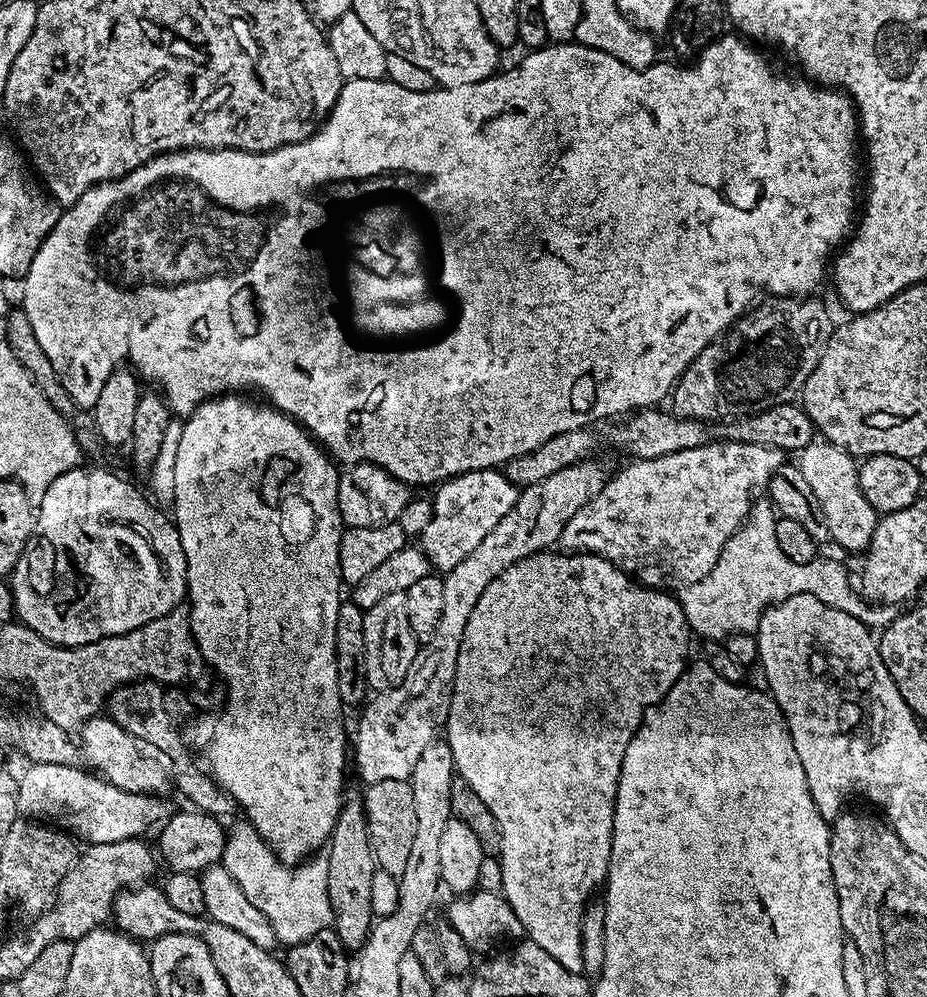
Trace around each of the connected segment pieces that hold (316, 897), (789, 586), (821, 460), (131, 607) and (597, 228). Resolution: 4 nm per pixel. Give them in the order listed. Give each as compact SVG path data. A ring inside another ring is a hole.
M240 822L225 835L222 867L238 882L242 894L272 924L281 945L291 946L309 940L333 923L328 897L328 865L312 858L299 866L283 864L247 822Z
M768 498L757 499L740 529L720 551L714 570L679 593L678 599L686 614L686 622L695 635L697 632L705 636L703 639L708 642L722 642L730 634L755 633L764 611L794 594L810 594L834 606L834 610L842 610L858 618L872 630L883 630L890 621L896 619L897 605L865 600L854 587L853 581L852 584L848 581L848 572L842 565L836 564L831 568L821 562L790 562L790 558L778 550L778 538L774 538L777 519L778 513L771 501Z
M815 440L799 453L798 460L800 460L800 474L807 486L805 489L816 503L822 521L826 525L827 535L830 538L833 537L835 542L846 550L865 551L870 538L873 536L873 530L876 528L878 513L873 510L865 496L861 494L859 467L855 459L845 449L825 440Z
M77 466L72 471L54 478L43 496L38 500L38 511L34 516L34 531L28 538L28 544L24 552L18 558L10 577L10 591L12 594L12 607L14 616L19 623L24 624L32 631L36 631L42 638L52 644L59 644L62 648L81 648L88 643L96 643L107 636L124 635L128 631L138 630L146 623L152 623L155 619L162 618L183 605L188 591L188 567L186 566L186 554L182 550L180 535L175 523L168 520L163 511L158 510L147 495L140 496L140 492L132 484L127 484L120 476L107 472L104 468L84 468Z
M724 34L724 35L721 35L721 37L720 37L720 39L719 39L719 40L715 40L715 42L713 42L713 43L712 43L712 44L709 44L709 45L708 45L708 47L707 47L707 48L705 48L705 49L703 49L703 51L701 51L701 52L700 52L700 53L699 53L699 56L698 56L698 59L700 59L700 61L698 61L698 62L697 62L697 64L692 64L692 65L690 65L690 66L689 66L689 68L675 68L675 66L674 66L674 65L672 65L672 64L663 64L663 62L657 62L657 63L655 63L655 64L652 64L652 65L651 65L651 66L649 66L649 68L641 68L641 69L638 69L638 68L631 68L631 67L630 67L630 66L626 66L626 65L625 65L625 64L623 64L623 63L622 63L622 62L618 62L618 58L614 58L614 57L613 57L613 56L611 56L611 55L610 55L610 54L606 54L606 53L605 53L605 52L603 52L603 51L602 51L602 50L594 50L594 49L593 49L593 48L587 48L587 47L586 47L586 45L585 45L585 44L577 44L577 43L575 43L575 42L556 42L556 43L553 43L553 44L552 44L552 45L551 45L551 46L545 46L545 47L542 47L542 48L537 48L537 49L535 49L535 50L532 50L532 51L529 51L529 52L528 52L528 53L527 53L527 55L528 55L528 57L526 57L526 58L525 58L525 60L524 60L524 61L522 61L522 62L521 62L521 64L520 64L520 68L512 68L512 69L510 69L510 70L509 70L509 72L503 72L503 70L500 70L500 71L497 71L497 72L496 72L496 73L495 73L495 74L493 74L493 75L491 75L491 76L487 76L487 77L486 77L486 79L485 79L485 80L483 80L483 81L482 81L482 82L478 82L478 83L477 83L477 84L467 84L467 85L466 85L466 86L458 86L458 87L457 87L457 88L446 88L446 87L443 87L443 86L440 86L440 87L437 87L437 88L436 88L436 89L435 89L435 90L433 90L433 91L430 91L430 92L426 92L426 93L414 93L414 92L413 92L413 91L411 91L411 90L406 90L406 89L403 89L403 88L402 88L402 86L398 86L398 85L396 85L396 84L395 84L395 83L394 83L394 81L392 81L392 80L390 80L390 79L389 79L389 78L385 78L385 79L382 79L382 80L345 80L345 82L344 82L344 85L343 85L343 86L342 86L342 90L341 90L341 91L340 91L340 93L339 93L339 94L338 94L338 98L337 98L337 99L336 99L336 101L335 101L335 102L334 102L334 106L333 106L333 107L332 107L332 111L331 111L331 112L329 112L329 113L328 113L328 115L327 115L327 117L326 117L326 119L325 119L325 120L324 120L324 121L323 121L323 123L321 123L321 124L324 124L324 123L325 123L325 124L324 124L324 125L322 125L322 126L321 126L321 128L319 128L319 127L317 127L317 128L316 128L316 129L315 129L315 131L313 131L313 133L312 133L312 135L311 135L311 136L307 136L307 137L306 137L306 139L305 139L305 140L303 140L303 141L302 141L302 142L298 142L298 143L297 143L297 144L283 144L283 146L282 146L282 147L281 147L281 148L275 148L275 150L273 150L273 152L243 152L243 151L242 151L242 150L238 150L238 149L237 149L237 148L198 148L198 147L195 147L195 146L184 146L184 147L181 147L181 148L180 148L180 149L179 149L179 150L168 150L168 160L166 160L166 158L162 158L162 157L160 157L160 162L154 162L154 168L147 168L147 166L146 166L146 172L142 172L142 176L144 176L144 180L146 180L146 182L138 182L138 178L131 178L131 180L132 180L132 182L122 182L122 181L121 181L121 180L120 180L120 179L119 179L119 178L117 178L117 179L114 179L114 180L102 180L102 181L100 181L100 183L98 183L98 184L96 184L96 185L95 185L95 186L93 186L93 187L92 187L92 188L88 188L88 189L86 189L86 191L84 191L84 193L85 193L85 194L86 194L86 202L84 202L84 204L82 204L82 206L68 206L68 207L65 207L65 208L64 208L64 209L63 209L63 211L61 211L61 212L60 212L60 213L59 213L59 215L57 215L57 217L56 217L56 224L55 224L55 225L54 225L54 226L53 226L53 227L52 227L52 229L51 229L51 230L50 230L50 232L49 232L49 234L48 234L48 236L47 236L47 237L46 237L46 238L45 238L45 240L44 240L44 241L43 241L43 242L41 242L41 243L40 243L40 248L39 248L39 249L38 249L38 250L37 250L37 252L36 252L36 253L35 253L35 254L34 254L34 258L33 258L33 259L32 259L32 261L31 261L31 262L30 262L30 266L29 266L29 267L28 267L28 270L27 270L27 272L25 272L25 273L23 273L23 276L22 276L22 281L23 281L23 280L24 280L24 316L25 316L25 318L26 318L26 319L28 319L28 324L29 324L29 326L30 326L30 327L32 327L32 336L33 336L33 338L34 338L34 339L36 339L36 344L37 344L37 346L38 346L38 347L40 347L40 348L41 348L41 350L42 350L42 351L44 351L44 356L45 356L45 358L46 358L46 359L48 359L48 360L49 360L49 362L50 362L50 363L52 363L52 372L53 372L53 374L54 374L54 375L56 375L56 376L57 376L57 378L58 378L58 379L60 379L60 384L61 384L61 386L62 386L62 387L64 387L64 392L65 392L65 394L66 394L66 395L68 395L68 396L69 396L69 398L70 398L70 399L72 399L72 400L73 400L73 402L74 402L74 403L76 403L76 404L77 404L77 406L78 406L78 407L80 407L80 408L84 408L84 410L90 410L90 409L92 409L92 408L93 408L93 407L94 407L94 406L95 406L95 405L96 405L96 403L97 403L97 402L98 402L98 394L102 394L102 386L103 386L103 385L104 385L104 383L105 383L105 382L106 382L106 381L108 381L108 379L109 379L109 378L110 378L110 374L111 374L111 373L112 373L112 372L115 372L115 371L117 371L117 369L119 369L119 368L120 368L120 367L121 367L121 365L123 365L123 364L120 364L120 363L122 363L122 362L123 362L123 360L124 360L124 359L126 359L126 358L127 358L127 356L129 356L129 358L130 358L130 359L132 359L132 364L133 364L133 365L131 365L131 367L132 367L132 368L133 368L133 369L134 369L134 372L135 372L135 374L136 374L136 376L137 376L137 377L140 377L140 378L143 378L143 379L144 379L144 380L145 380L145 381L147 381L147 380L146 380L146 379L148 379L148 380L153 380L153 382L154 382L154 383L156 383L156 384L161 384L161 386L160 386L160 385L156 385L156 386L159 386L159 387L160 387L160 388L161 388L161 389L162 389L162 395L163 395L163 397L164 397L164 399L165 399L165 401L166 401L166 403L167 403L167 406L168 406L168 411L169 411L169 413L171 413L171 415L172 415L172 416L173 416L173 417L176 417L176 416L180 416L180 417L179 417L179 418L187 418L187 417L189 417L189 416L191 416L191 415L192 415L192 412L193 412L193 410L194 410L194 409L195 409L195 408L196 408L196 407L197 407L197 406L198 406L198 405L199 405L199 404L202 404L202 403L204 403L204 402L205 402L205 401L206 401L206 400L208 400L208 399L209 399L209 398L219 398L219 397L221 397L221 396L223 396L223 395L225 395L225 394L240 394L240 393L243 393L243 392L244 392L244 391L245 391L245 390L244 390L244 389L243 389L243 388L257 388L257 390L258 390L258 391L260 391L260 392L265 392L265 394L266 394L266 395L268 395L268 396L269 396L269 398L270 398L270 399L272 399L272 400L269 400L269 401L270 401L270 404L271 404L271 407L273 407L273 408L275 408L275 409L277 409L277 410L279 410L279 411L281 411L281 412L283 412L283 413L284 413L284 415L286 415L286 416L288 416L288 417L291 417L291 418L292 418L292 419L293 419L293 420L295 420L295 421L296 421L296 423L297 423L297 424L299 424L299 425L300 425L300 427L301 427L301 428L303 428L303 429L305 429L305 430L306 430L306 431L307 431L307 433L308 433L308 435L309 435L309 436L311 436L311 437L312 437L312 439L313 439L313 440L315 440L315 441L317 441L317 442L319 442L319 443L320 443L320 444L321 444L321 445L323 445L323 447L324 447L324 448L325 448L325 449L326 449L326 451L327 451L327 453L328 453L328 455L329 455L329 457L331 457L331 459L332 459L332 460L333 460L333 461L336 461L336 462L339 462L339 463L340 463L340 464L341 464L341 465L343 465L343 464L342 464L342 463L344 463L344 466L351 466L351 465L353 465L353 464L373 464L373 465L374 465L374 466L378 466L378 467L379 467L379 468L381 468L381 469L382 469L382 470L384 470L384 471L386 471L386 472L388 472L388 473L389 473L389 475L391 475L391 476L392 476L392 477L393 477L393 478L395 478L395 480L399 480L399 481L400 481L400 483L401 483L401 484L407 484L407 485L409 485L409 486L415 486L415 484L432 484L432 485L431 485L431 486L436 486L436 485L439 485L439 484L440 484L440 483L441 483L441 482L443 482L443 481L445 481L445 480L450 480L450 479L452 479L452 477L453 477L453 476L460 476L460 475L462 475L462 473L463 473L463 472L480 472L480 471L481 471L481 470L482 470L482 469L483 469L483 468L491 468L491 469L493 469L493 470L496 470L496 469L499 469L499 468L500 468L500 467L501 467L501 466L503 466L503 465L505 465L505 464L507 464L507 463L508 463L508 461L510 461L510 460L513 460L513 458L514 458L514 457L515 457L515 456L521 456L521 455L522 455L522 454L526 454L526 453L527 453L527 452L529 452L529 451L530 451L530 450L534 450L534 449L535 449L535 448L537 448L537 447L538 447L538 446L542 446L542 442L546 442L546 441L547 441L547 440L549 440L549 439L550 439L550 438L554 438L554 437L555 437L555 436L557 436L557 435L558 435L558 434L566 434L566 433L567 433L567 432L569 432L569 431L570 431L570 430L578 430L578 429L579 429L579 428L586 428L586 427L589 427L589 426L592 426L592 425L595 425L595 423L594 423L594 422L595 422L595 420L604 420L604 419L606 419L606 418L607 418L607 416L616 416L616 415L618 415L618 414L619 414L619 412L624 412L624 413L623 413L623 414L632 414L632 413L635 413L635 412L636 412L636 411L637 411L637 410L639 410L639 409L641 409L641 408L650 408L650 407L653 407L653 406L656 406L656 405L659 405L659 404L660 404L660 403L661 403L661 402L660 402L660 401L659 401L659 400L660 400L660 399L662 399L662 398L663 398L663 396L664 396L664 399L665 399L665 397L667 397L667 396L668 396L668 395L669 395L669 393L671 393L671 391L672 391L672 389L673 389L673 388L675 388L675 387L676 387L676 382L677 382L677 380L679 380L679 379L680 379L680 376L681 376L681 374L683 374L683 372L685 372L685 370L686 370L686 369L687 369L687 368L688 368L688 367L689 367L689 366L690 366L690 362L694 362L694 358L698 358L698 354L702 354L702 350L706 350L706 346L710 346L710 345L711 345L711 344L715 344L715 343L717 343L717 341L719 341L719 340L720 340L720 339L721 339L721 337L723 337L723 336L724 336L724 335L725 335L725 333L727 333L727 331L728 331L728 329L729 329L729 328L731 328L731 327L732 327L732 325L733 325L733 324L735 324L735 323L736 323L736 321L737 321L737 320L739 320L739 319L740 319L740 317L741 317L741 316L743 316L743 315L744 315L744 313L745 313L745 312L747 312L747 311L749 311L749 309L751 309L751 308L752 308L752 307L753 307L753 305L755 305L755 304L756 304L756 303L757 303L757 300L758 300L758 297L756 297L756 295L758 295L758 294L759 294L759 292L760 292L760 291L762 291L762 290L763 290L763 288L765 288L765 290L766 290L766 291L768 291L768 292L769 292L769 293L768 293L768 294L767 294L767 295L768 295L768 296L769 296L769 297L772 297L772 298L804 298L804 297L807 297L807 296L808 296L808 295L809 295L809 294L812 294L812 293L808 293L808 292L812 292L812 291L814 291L814 290L815 290L815 288L816 288L816 287L818 287L818 286L819 286L819 284L820 284L820 283L822 283L822 282L823 282L823 280L824 280L824 276L825 276L825 280L826 280L826 273L827 273L827 272L828 272L828 271L829 271L829 268L830 268L830 261L831 261L831 260L832 260L832 259L833 259L833 256L834 256L834 253L835 253L835 252L836 252L836 251L837 251L837 249L839 249L839 248L840 248L840 247L841 247L841 245L843 245L843 244L844 244L844 243L845 243L845 241L847 241L847 240L848 240L848 239L849 239L849 236L850 236L850 233L851 233L851 232L852 232L852 231L853 231L853 228L854 228L854 217L855 217L855 216L856 216L856 215L857 215L857 212L858 212L858 200L857 200L857 204L856 204L856 148L857 148L857 152L858 152L858 113L857 113L857 111L856 111L856 109L855 109L855 107L854 107L854 105L853 105L853 103L852 103L852 101L851 101L851 99L849 99L849 97L848 97L848 96L847 96L847 95L844 95L844 94L841 94L841 93L840 93L840 92L839 92L839 91L836 91L836 90L833 90L833 89L831 89L831 88L829 88L829 87L827 87L827 86L817 86L817 85L816 85L816 84L815 84L815 83L812 83L812 82L809 82L809 81L808 81L808 80L807 80L807 79L804 79L804 78L799 78L799 79L800 79L800 80L791 80L791 78L790 78L790 77L788 77L788 76L783 76L783 74L782 74L782 73L780 73L780 72L772 72L772 68L771 68L771 66L770 66L770 65L768 65L768 60L767 60L767 58L766 58L766 57L764 57L764 56L763 56L763 54L762 54L762 53L760 53L760 52L755 52L755 50L754 50L754 49L752 49L752 48L755 48L755 47L753 47L753 45L752 45L752 44L751 44L751 43L748 43L748 42L745 42L745 41L744 41L744 40L743 40L743 39L741 39L741 37L740 37L740 36L739 36L739 35L736 35L736 36L737 36L737 37L736 37L736 36L728 36L728 35L729 35L729 34ZM156 170L158 170L158 172L160 172L160 170L162 170L162 174L160 174L160 178L180 178L180 176L182 176L182 178L184 178L184 180L186 180L186 176L188 176L188 184L164 184L164 192L148 192L148 200L140 200L140 208L132 208L132 216L124 216L124 224L116 224L116 272L124 272L124 280L156 280L156 288L178 288L178 290L182 290L182 288L180 288L180 280L188 280L188 316L166 316L166 314L170 314L170 312L162 312L162 316L160 316L160 312L158 312L158 308L160 308L160 302L162 302L162 308L168 308L168 306L164 306L164 304L166 304L166 302L168 302L168 300L166 300L166 298L168 298L168 296L172 296L172 300L174 300L174 304L176 304L176 302L178 302L178 290L166 290L166 292L164 292L164 290L156 290L156 288L144 288L144 290L138 290L138 292L134 292L134 294L122 294L122 292L120 292L120 288L114 288L114 286L112 286L112 284L104 284L104 282L96 282L96 280L84 280L84 278L86 278L86 276L84 276L84 274L86 274L86 268L90 268L90 264L88 264L88 256L86 256L86 252L88 252L88 250L94 250L94 252L98 252L98 254L100 254L100 250L102 250L102 242L100 242L100 238L88 238L88 234L90 234L90 230L92 230L92 224L90 224L90 222L88 222L88 220L86 220L86 226L84 226L84 224L82 224L82 214L84 214L84 212L86 212L86 210L90 210L90 208L98 208L98 210L106 210L106 208L110 208L110 206L112 206L112 202L116 202L116 200L120 200L120 198L128 198L128 196L134 196L134 194L138 194L138 192L142 192L142 190L144 190L144 188L146 188L146 186L148 186L148 184L150 184L150 182L152 182L152 180L158 180L158 174L156 174ZM106 290L108 290L108 292L110 292L110 294L108 294L108 296L110 296L110 310L108 310L108 316L104 316L104 296L106 296L106 294L104 294L104 292L106 292Z

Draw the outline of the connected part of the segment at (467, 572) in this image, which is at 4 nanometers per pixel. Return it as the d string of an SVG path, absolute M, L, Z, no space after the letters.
M583 460L554 474L552 488L556 490L550 490L550 506L534 506L536 498L532 502L516 501L490 534L486 534L454 570L445 573L442 614L436 631L427 642L419 645L414 662L410 662L410 670L406 670L406 678L402 678L397 688L373 695L363 705L364 713L356 724L354 752L356 748L356 772L365 785L391 780L411 781L418 758L422 758L426 746L434 743L448 723L458 670L458 650L478 598L486 586L514 562L545 551L559 541L566 522L592 501L610 479L609 472L595 460Z

